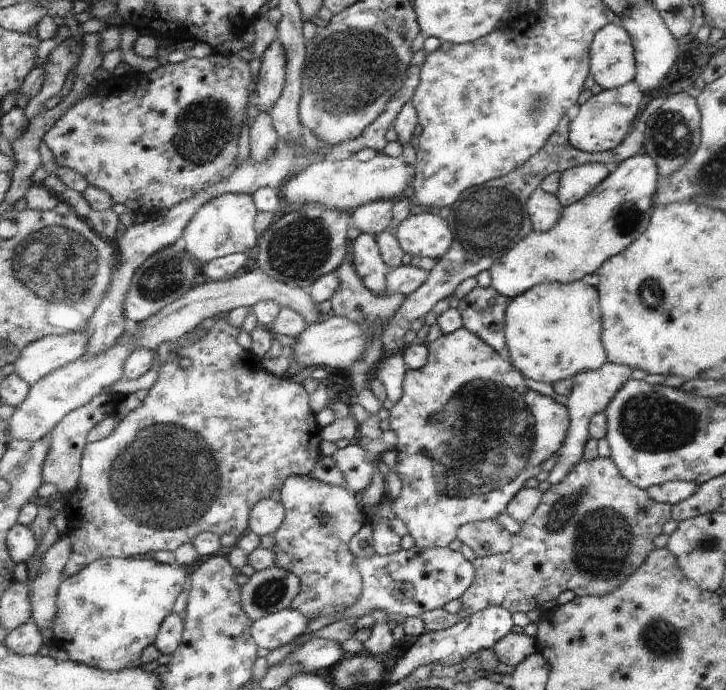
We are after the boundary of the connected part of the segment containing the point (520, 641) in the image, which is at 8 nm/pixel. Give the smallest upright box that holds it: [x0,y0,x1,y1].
[492,633,538,667]

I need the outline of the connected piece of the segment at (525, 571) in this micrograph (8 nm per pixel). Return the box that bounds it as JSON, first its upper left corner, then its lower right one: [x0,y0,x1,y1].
[459,456,672,619]

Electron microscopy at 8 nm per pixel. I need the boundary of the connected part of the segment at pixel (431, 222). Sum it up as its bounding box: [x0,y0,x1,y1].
[394,212,455,260]

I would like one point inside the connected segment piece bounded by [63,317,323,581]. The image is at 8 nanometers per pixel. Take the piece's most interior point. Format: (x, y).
(248, 431)

